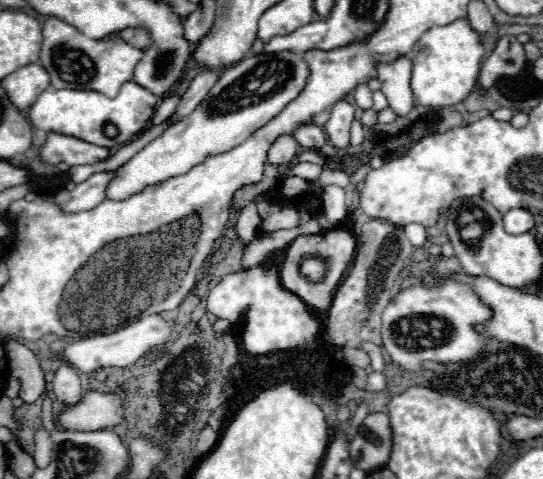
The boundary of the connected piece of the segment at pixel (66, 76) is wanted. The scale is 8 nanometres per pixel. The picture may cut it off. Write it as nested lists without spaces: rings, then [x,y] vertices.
[[[47,18],[43,22],[43,48],[39,64],[49,72],[53,88],[81,88],[95,90],[105,96],[117,96],[119,88],[125,82],[133,80],[135,66],[141,58],[143,50],[133,48],[125,40],[91,40],[83,32],[59,18]]]

